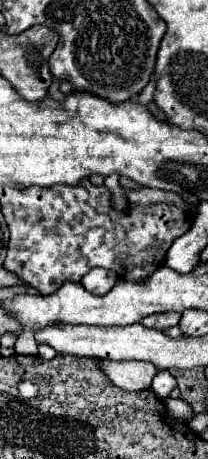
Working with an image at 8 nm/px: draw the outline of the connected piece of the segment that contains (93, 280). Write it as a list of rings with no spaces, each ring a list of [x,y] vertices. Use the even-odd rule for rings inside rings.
[[[91,269],[83,279],[81,279],[81,285],[93,293],[93,295],[103,295],[105,291],[113,289],[113,285],[117,283],[117,273],[109,271],[109,269]]]

